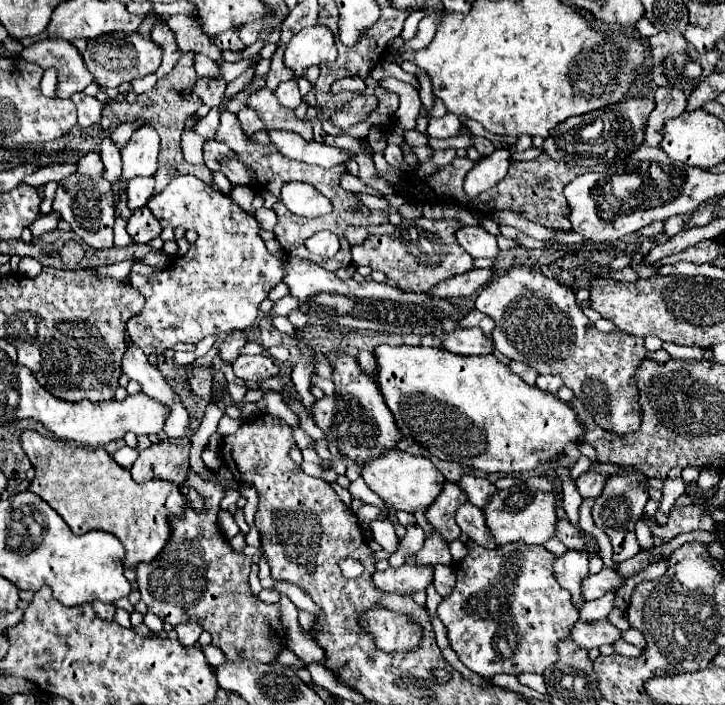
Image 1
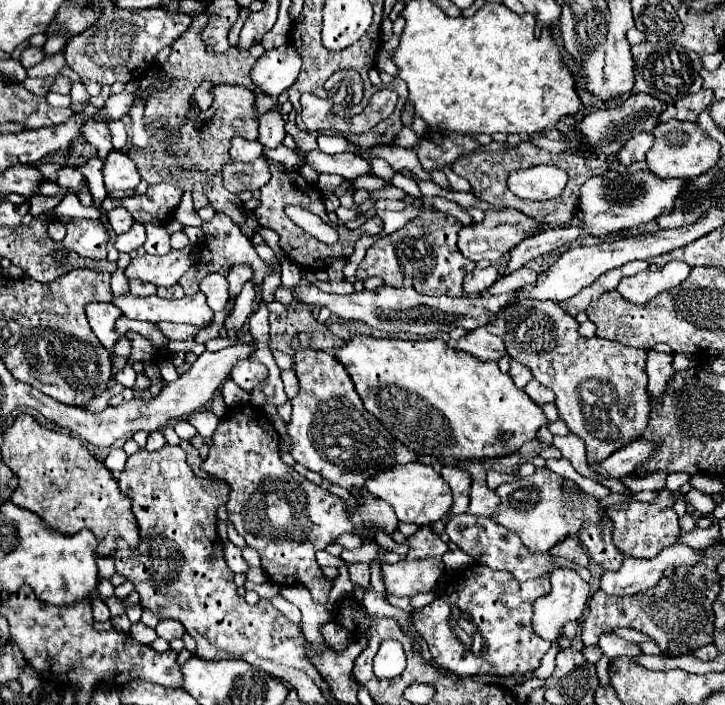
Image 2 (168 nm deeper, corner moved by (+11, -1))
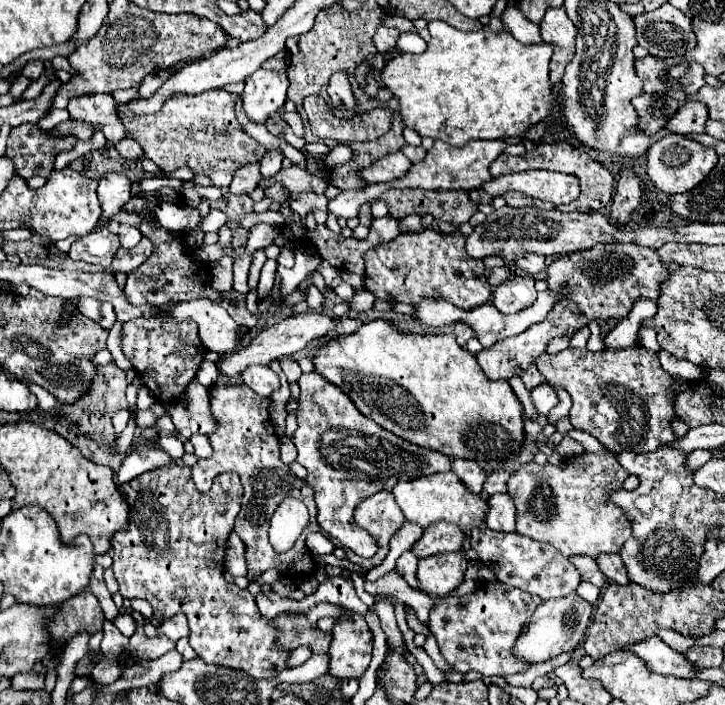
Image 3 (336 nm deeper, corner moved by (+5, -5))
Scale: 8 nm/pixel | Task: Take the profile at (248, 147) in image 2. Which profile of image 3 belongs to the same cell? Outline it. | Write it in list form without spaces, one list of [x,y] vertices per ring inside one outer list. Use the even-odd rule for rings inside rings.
[[[246,163],[234,173],[234,179],[228,189],[230,189],[230,193],[236,193],[236,195],[240,195],[240,193],[248,195],[254,191],[254,187],[258,185],[260,179],[262,179],[260,163]]]

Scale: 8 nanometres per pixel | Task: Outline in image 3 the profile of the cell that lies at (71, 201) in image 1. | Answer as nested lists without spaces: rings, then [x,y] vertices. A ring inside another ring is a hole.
[[[96,229],[94,233],[76,239],[72,243],[72,249],[68,251],[68,255],[76,261],[100,265],[108,271],[118,247],[120,247],[120,241],[114,233],[110,233],[108,229]]]

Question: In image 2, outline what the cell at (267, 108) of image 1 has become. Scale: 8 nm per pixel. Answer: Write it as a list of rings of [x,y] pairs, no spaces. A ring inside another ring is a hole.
[[[214,85],[210,109],[200,111],[200,107],[194,103],[176,137],[168,141],[168,153],[180,161],[182,169],[194,169],[206,175],[222,175],[222,167],[230,159],[228,147],[232,137],[256,139],[256,135],[258,119],[254,115],[254,93],[240,85]]]

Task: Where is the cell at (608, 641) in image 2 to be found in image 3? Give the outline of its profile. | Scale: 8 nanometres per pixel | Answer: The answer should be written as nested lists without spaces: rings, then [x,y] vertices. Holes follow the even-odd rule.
[[[650,637],[646,641],[630,643],[626,645],[628,651],[638,655],[644,665],[652,673],[664,673],[664,675],[676,675],[676,677],[692,677],[692,663],[688,663],[680,653],[670,649],[660,637]]]

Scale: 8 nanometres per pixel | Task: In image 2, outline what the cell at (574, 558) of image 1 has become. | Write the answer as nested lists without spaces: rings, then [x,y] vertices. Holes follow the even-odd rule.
[[[556,569],[552,575],[550,575],[550,593],[544,595],[544,597],[538,597],[534,601],[534,617],[532,617],[532,627],[534,627],[534,633],[538,637],[542,637],[544,641],[550,641],[554,643],[562,631],[562,627],[568,623],[568,621],[578,621],[582,615],[584,615],[584,609],[586,609],[586,603],[588,603],[588,597],[590,597],[590,585],[586,581],[582,581],[578,577],[576,571],[570,571],[570,569]]]

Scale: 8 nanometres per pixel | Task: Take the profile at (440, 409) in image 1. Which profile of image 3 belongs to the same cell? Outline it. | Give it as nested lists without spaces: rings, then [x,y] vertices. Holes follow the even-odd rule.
[[[378,319],[352,335],[320,347],[314,367],[338,385],[380,427],[452,459],[506,459],[524,443],[524,407],[510,383],[490,381],[470,351],[460,349],[454,333],[412,335],[400,333]]]

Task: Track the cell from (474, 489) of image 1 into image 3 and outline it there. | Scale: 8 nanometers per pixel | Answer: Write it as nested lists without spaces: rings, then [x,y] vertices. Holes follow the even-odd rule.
[[[498,493],[488,497],[488,511],[486,511],[486,527],[494,531],[514,531],[514,503],[508,493]]]

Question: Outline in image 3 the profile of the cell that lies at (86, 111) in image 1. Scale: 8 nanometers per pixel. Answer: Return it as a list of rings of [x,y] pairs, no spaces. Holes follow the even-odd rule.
[[[120,139],[118,143],[114,143],[114,147],[116,147],[116,151],[120,153],[120,157],[124,157],[124,159],[140,159],[144,153],[142,153],[142,147],[136,143],[136,141],[132,141],[132,139]]]

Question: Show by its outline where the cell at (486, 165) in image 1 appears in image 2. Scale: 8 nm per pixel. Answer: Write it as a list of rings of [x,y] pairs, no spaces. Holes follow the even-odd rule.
[[[422,211],[422,215],[406,223],[402,229],[378,239],[372,247],[366,249],[366,257],[360,263],[356,279],[366,281],[368,277],[380,277],[384,285],[412,287],[422,295],[462,297],[462,281],[468,273],[474,271],[476,265],[468,261],[456,247],[460,229],[462,223],[448,213]]]

